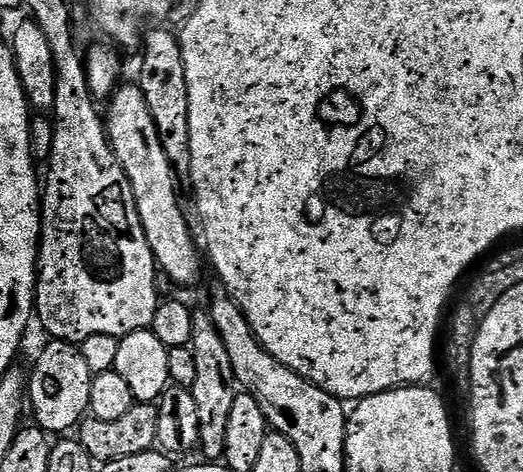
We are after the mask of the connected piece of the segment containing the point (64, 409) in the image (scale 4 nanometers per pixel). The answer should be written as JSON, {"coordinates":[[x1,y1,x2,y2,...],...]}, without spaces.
{"coordinates":[[51,339,49,341,50,345,47,346,46,349,43,350,42,353,38,356,38,361,34,364,34,373,31,371,28,376,28,404,34,407,34,420,33,423,37,425,37,427,41,428,43,432,47,434,55,434,54,432,62,432,58,434,66,434,69,430,77,429,78,425,82,423,84,417,90,411,90,381,92,379,92,373,88,370,88,362,84,362,84,354,82,353,81,347,77,344,69,344,66,340,56,340]]}

